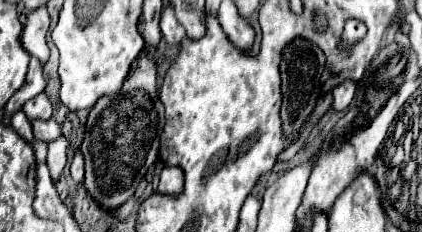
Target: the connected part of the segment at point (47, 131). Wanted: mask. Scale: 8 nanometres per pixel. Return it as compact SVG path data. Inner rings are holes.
M47 119L47 121L33 121L33 133L35 133L35 139L53 141L53 139L61 137L61 127L57 125L55 119Z

